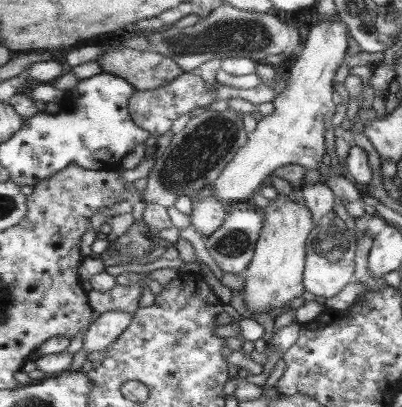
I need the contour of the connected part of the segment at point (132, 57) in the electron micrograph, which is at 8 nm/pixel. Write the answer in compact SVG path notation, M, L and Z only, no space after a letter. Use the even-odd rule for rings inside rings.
M112 47L102 51L98 62L103 72L111 72L122 76L127 82L133 84L135 90L138 91L153 91L159 89L159 87L163 87L163 85L169 85L169 83L173 83L173 81L185 72L174 59L154 52L151 49L140 51L129 47Z

